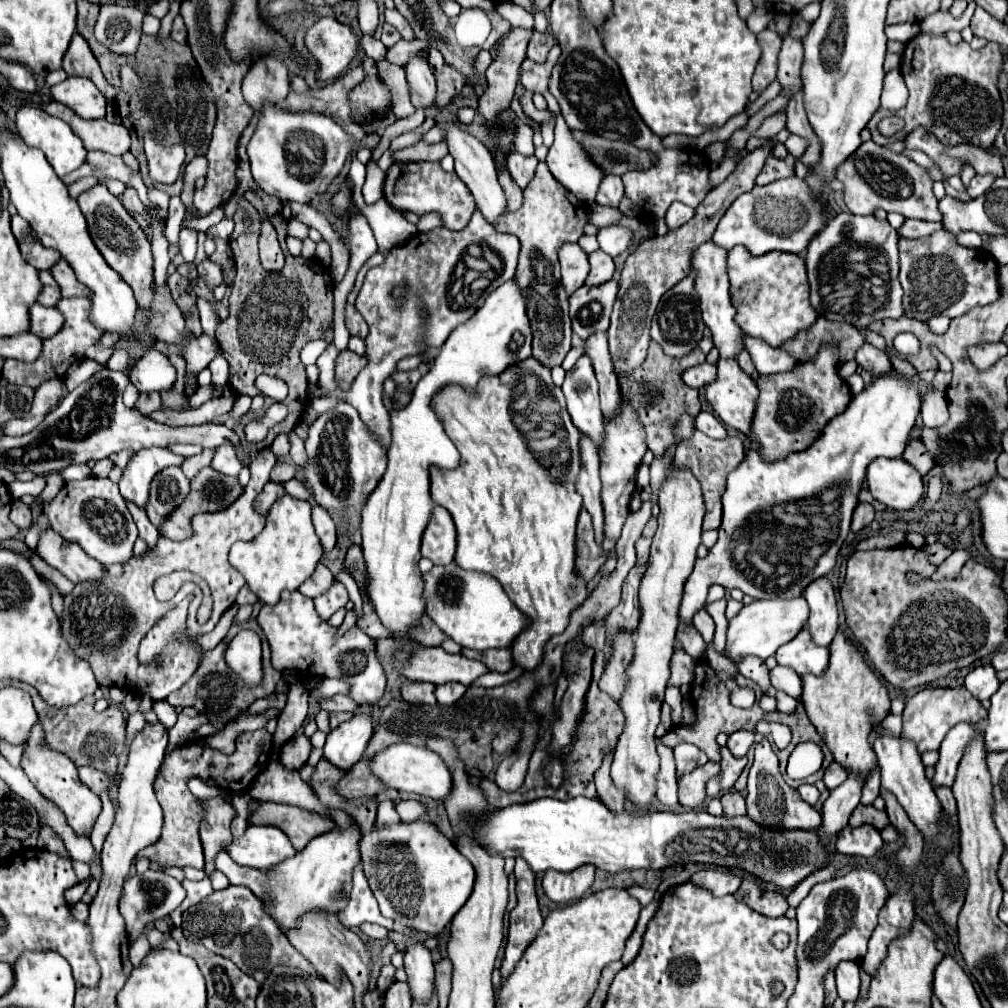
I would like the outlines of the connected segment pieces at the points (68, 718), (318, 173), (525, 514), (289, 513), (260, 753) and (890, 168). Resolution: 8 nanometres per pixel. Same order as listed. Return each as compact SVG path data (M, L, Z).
M86 696L74 706L62 710L48 710L48 732L44 744L56 752L66 754L76 766L90 766L106 774L116 774L118 758L126 746L126 716L118 706L108 706L104 712L94 712L94 696Z
M266 104L258 128L248 144L248 156L254 182L266 194L278 196L284 202L290 200L306 204L328 188L328 184L340 174L346 158L354 152L354 148L354 138L334 120L328 120L320 114L292 114L278 106Z
M534 358L512 364L498 376L482 376L476 388L448 384L434 396L432 408L460 452L458 468L430 468L432 502L444 506L452 514L458 530L454 562L464 570L494 576L516 608L532 620L516 638L512 654L516 666L522 666L524 670L536 668L548 638L564 632L570 612L590 596L586 582L574 568L576 518L582 508L582 496L574 488L580 468L580 432L566 412L562 390L554 386L550 378L550 368L538 364Z
M282 496L274 502L270 514L266 516L264 530L250 542L236 542L230 550L230 562L242 572L246 584L256 592L258 600L264 604L276 604L284 590L298 590L298 586L314 574L316 564L322 556L322 544L314 532L312 524L312 504Z
M266 730L256 732L242 732L236 738L236 752L226 756L210 746L202 746L200 742L192 742L190 746L180 746L172 750L160 768L160 774L154 782L156 798L164 810L164 826L162 836L150 846L144 848L138 858L148 858L150 862L158 862L162 868L170 866L194 866L198 870L204 868L204 856L200 848L198 836L198 820L202 818L202 804L200 800L188 790L190 778L200 778L202 782L214 780L218 788L226 792L248 792L250 784L258 778L258 774L266 768L266 760L272 748L272 734Z
M868 140L858 146L858 152L838 166L836 178L844 184L844 202L852 214L874 214L882 208L886 212L898 212L904 218L920 218L940 222L938 200L930 190L930 174L926 168L908 160L904 154L896 154L876 142Z

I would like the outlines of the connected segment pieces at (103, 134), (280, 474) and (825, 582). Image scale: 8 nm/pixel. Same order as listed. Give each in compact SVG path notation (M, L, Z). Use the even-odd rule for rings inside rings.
M60 102L44 104L44 110L50 116L56 116L70 124L72 132L84 142L86 150L100 150L114 156L122 156L130 150L130 132L122 124L108 122L106 118L100 120L84 120L76 116L70 108Z
M276 462L276 466L272 468L272 480L274 482L286 482L286 480L290 480L290 478L294 478L294 474L296 474L296 466L294 464L288 464L288 462Z
M822 576L806 586L804 598L810 608L808 626L812 632L812 640L818 646L828 646L838 630L838 610L836 610L836 594L832 580Z

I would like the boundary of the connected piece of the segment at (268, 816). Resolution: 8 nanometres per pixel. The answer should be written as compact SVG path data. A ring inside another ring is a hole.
M262 802L250 816L250 824L266 824L280 828L292 842L292 846L300 852L306 848L308 840L312 836L326 834L330 830L336 830L336 824L330 820L320 818L314 812L306 812L296 806L288 804L276 804L276 802Z

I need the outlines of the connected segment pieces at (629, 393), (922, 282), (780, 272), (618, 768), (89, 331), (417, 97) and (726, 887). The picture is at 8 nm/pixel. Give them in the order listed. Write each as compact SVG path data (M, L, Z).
M654 340L650 342L650 350L648 350L648 358L642 364L642 368L622 376L622 396L634 406L634 410L640 416L640 422L646 428L648 434L648 448L654 452L654 456L662 456L664 450L672 448L676 444L676 422L678 416L682 416L684 412L688 412L690 416L698 416L700 412L700 400L698 400L698 390L686 386L682 382L682 372L684 368L690 368L694 364L704 362L706 356L702 354L702 350L694 350L688 356L684 356L682 360L676 360L672 356L666 356L662 352L662 348L658 348L658 344L654 344Z
M944 230L934 232L926 238L900 238L900 284L904 288L904 316L916 320L930 320L932 316L948 316L956 318L968 312L974 306L986 306L1000 296L998 276L996 276L996 260L986 250L970 250L956 242L954 234Z
M734 246L728 250L726 272L730 280L732 304L738 310L736 322L748 336L760 338L770 346L780 346L786 340L792 340L798 332L808 330L818 318L810 306L804 256L788 252L766 252L762 256L752 256L744 246Z
M674 462L666 468L666 480L662 492L658 492L658 530L650 548L650 566L640 584L642 618L634 634L634 660L628 668L628 686L622 696L622 710L626 716L624 732L618 738L618 746L612 762L612 778L616 786L622 786L628 798L646 810L656 796L656 772L658 752L654 744L654 730L660 722L660 706L664 700L666 682L670 678L670 658L674 652L674 634L678 626L678 608L684 590L684 582L690 576L696 560L696 548L700 546L704 498L700 484L690 468L678 468Z
M62 298L56 306L66 322L62 326L62 330L44 340L44 352L42 356L36 360L36 362L18 362L18 360L12 360L8 358L4 362L4 368L2 368L2 378L6 382L12 382L12 384L24 384L24 386L30 386L30 388L38 388L42 382L46 380L52 380L52 378L62 378L66 374L66 370L78 362L78 360L84 360L84 358L90 358L90 360L96 360L100 364L106 364L108 358L112 356L112 350L114 348L104 348L104 346L98 346L98 340L102 338L102 328L96 328L90 318L88 318L88 312L90 312L90 300L88 298Z
M414 54L404 68L406 68L410 94L412 94L412 104L424 110L434 108L432 102L436 98L436 80L434 80L430 66L422 62L418 54Z
M706 868L706 870L692 874L690 882L694 886L710 890L714 896L726 896L726 894L734 894L738 890L740 876L736 876L734 872L722 872L716 868Z

